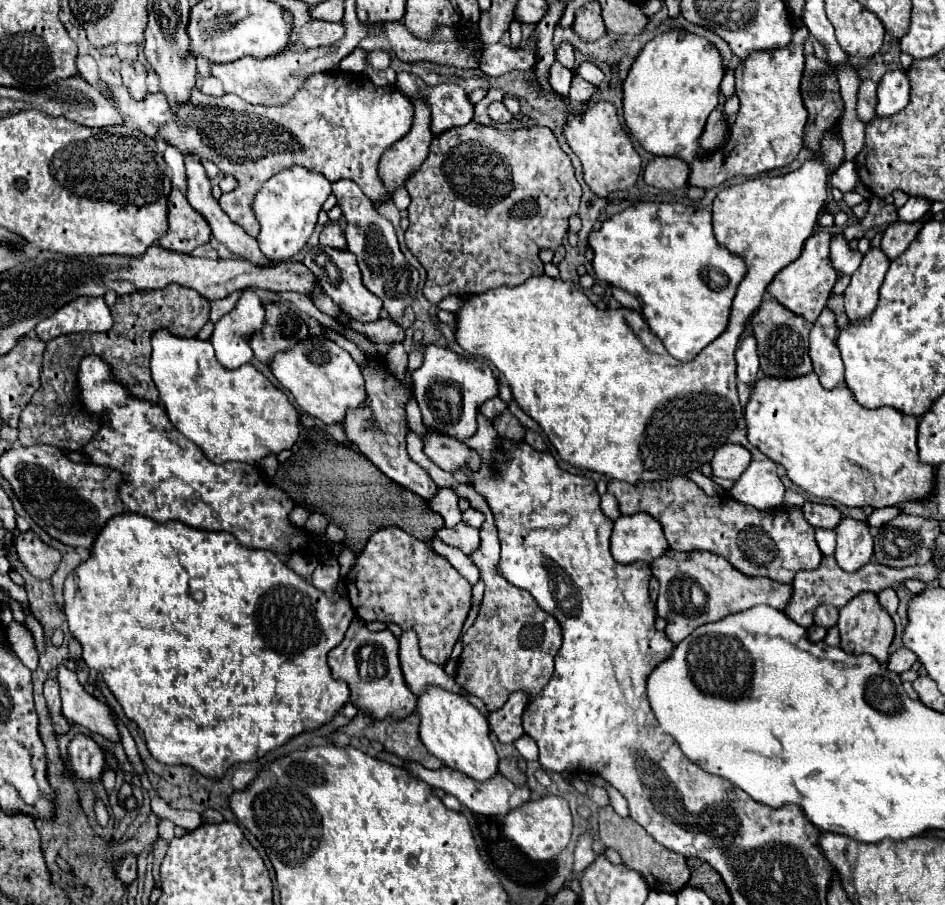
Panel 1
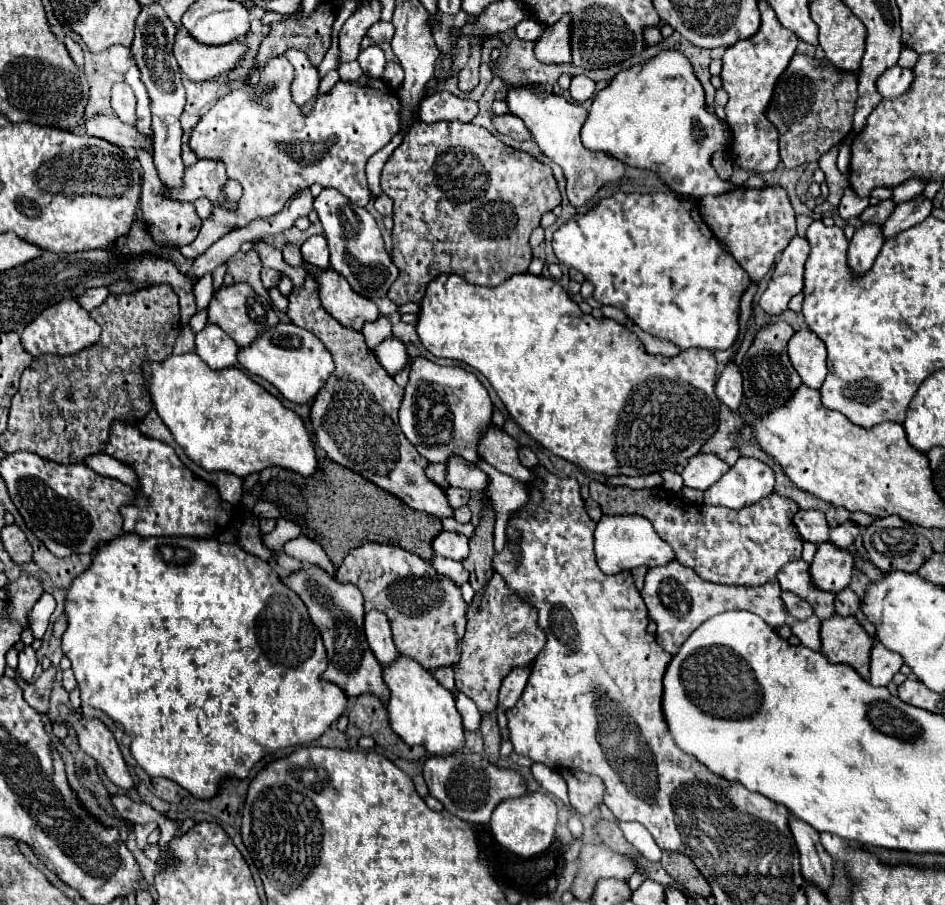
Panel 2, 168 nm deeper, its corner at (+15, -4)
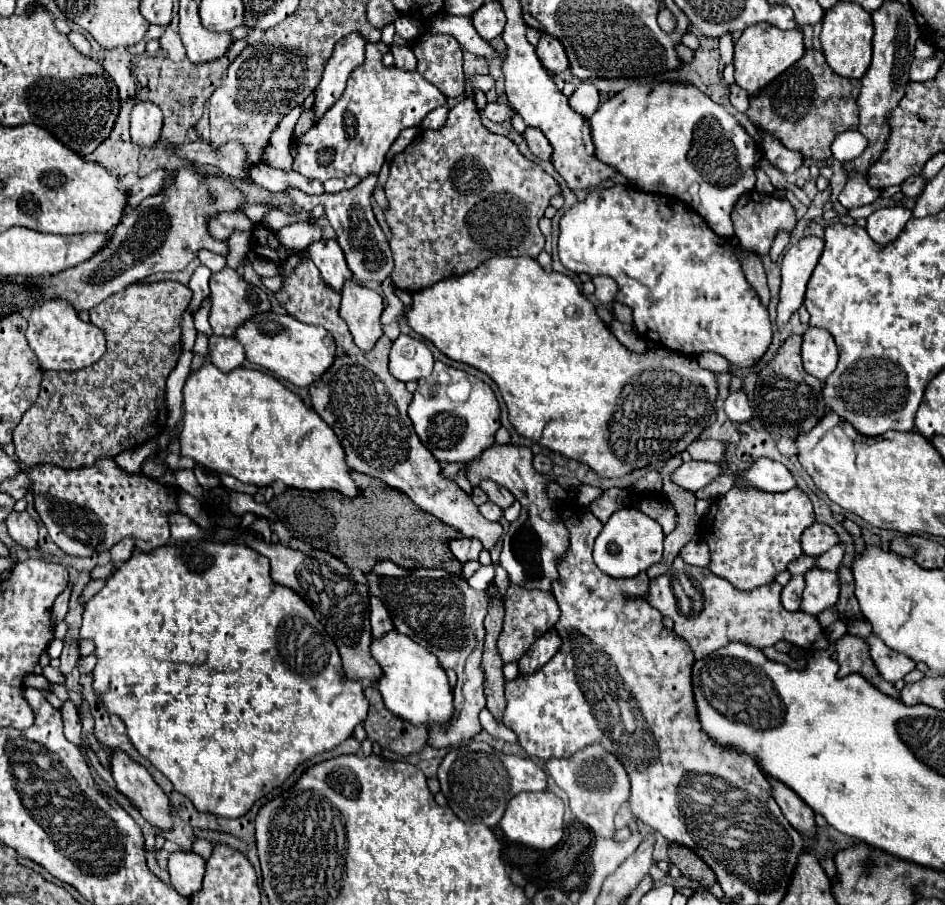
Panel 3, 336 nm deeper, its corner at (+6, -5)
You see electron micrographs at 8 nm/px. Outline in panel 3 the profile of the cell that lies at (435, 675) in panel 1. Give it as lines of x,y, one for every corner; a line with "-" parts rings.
370,597
370,625
374,639
382,637
382,633
388,633
388,629
392,627
390,615
378,597

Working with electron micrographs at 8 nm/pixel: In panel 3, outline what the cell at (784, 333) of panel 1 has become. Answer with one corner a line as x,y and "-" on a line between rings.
800,335
788,337
780,345
774,359
758,375
758,385
754,395
756,415
762,421
762,427
776,437
796,439
808,433
810,429
814,429
814,425
818,425
818,421
830,411
822,397
822,383
816,377
808,375
802,367
800,345
802,345

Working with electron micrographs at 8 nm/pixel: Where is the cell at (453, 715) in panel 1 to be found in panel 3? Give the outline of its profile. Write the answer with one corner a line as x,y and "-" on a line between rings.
396,629
388,631
380,639
372,639
370,651
378,665
382,667
382,677
378,679
378,691
384,699
384,705
398,717
414,725
444,725
452,717
452,689
444,669
438,665
438,659
426,651
422,645
414,643
410,637
398,633

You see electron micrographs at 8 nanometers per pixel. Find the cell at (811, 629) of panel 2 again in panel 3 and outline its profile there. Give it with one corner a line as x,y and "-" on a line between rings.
680,557
674,559
672,569
682,569
692,581
698,583
700,591
704,593
704,609
696,617
686,617
680,613
678,599
672,591
672,573
664,573
656,579
650,581
650,591
648,591
648,603
656,607
662,615
670,617
674,621
674,631
692,647
692,653
696,659
708,657
722,645
728,645
732,641
742,641
750,647
770,647
778,641
788,641
792,645
798,645
806,651
824,651
828,649
828,641
824,637
822,627
818,625
818,619
812,615
806,615
802,611
786,611
782,609
780,603
780,591
782,585
770,583
770,585
760,585
758,589
742,593
740,589
732,587
726,579
714,575
710,569
700,569
694,565
684,563

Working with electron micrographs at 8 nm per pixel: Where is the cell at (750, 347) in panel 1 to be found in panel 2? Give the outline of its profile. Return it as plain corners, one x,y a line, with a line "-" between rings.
727,362
723,374
719,376
719,380
715,384
715,392
717,392
717,398
725,406
729,406
731,410
739,408
743,388
741,388
741,370
737,368
735,362

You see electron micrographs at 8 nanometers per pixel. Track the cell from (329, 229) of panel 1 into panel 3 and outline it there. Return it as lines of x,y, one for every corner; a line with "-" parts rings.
322,239
308,247
308,257
316,263
322,281
336,293
342,291
344,281
352,279
354,275
348,269
344,253
334,239

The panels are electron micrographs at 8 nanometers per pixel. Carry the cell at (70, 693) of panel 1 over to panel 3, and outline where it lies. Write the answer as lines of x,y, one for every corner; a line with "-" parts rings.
112,753
112,777
116,781
116,789
150,825
160,831
170,831
174,827
170,799
152,781
152,775
142,765
130,761
126,753

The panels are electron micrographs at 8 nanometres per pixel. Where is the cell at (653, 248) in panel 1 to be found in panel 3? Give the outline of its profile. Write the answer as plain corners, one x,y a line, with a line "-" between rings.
612,185
608,189
596,189
596,191
590,191
588,197
584,201
578,201
574,203
562,217
560,217
560,239
558,239
558,255
560,255
560,261
562,265
572,271
572,273
588,273
588,275
608,275
612,277
616,283
618,283
618,295
616,295
616,301
628,305
634,313
634,325
638,329
638,333
642,335
642,339
646,341
654,341
662,347
668,347
676,353
682,353
682,355
700,355
700,353
706,353
706,351
714,351
714,353
720,353
724,355
732,365
740,367
740,369
746,369
746,367
752,367
756,365
762,355
768,351
770,343
772,343
772,323
768,319
768,311
766,307
760,303
756,291
748,285
746,277
744,277
744,271
742,271
742,265
736,257
736,251
734,251
734,245
730,239
726,237
720,237
716,235
708,225
706,221
686,209
684,205
674,205
670,201
670,197
666,195
654,195
654,193
642,193
634,187
628,187
628,185

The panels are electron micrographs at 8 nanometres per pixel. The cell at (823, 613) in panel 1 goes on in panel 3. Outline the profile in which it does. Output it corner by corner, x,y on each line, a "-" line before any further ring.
792,575
792,579
782,587
780,593
782,607
786,611
798,611
802,601
802,591
804,591
804,575

